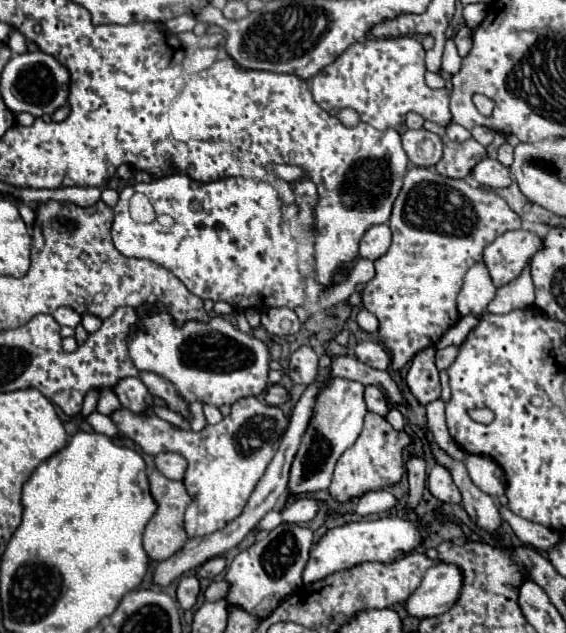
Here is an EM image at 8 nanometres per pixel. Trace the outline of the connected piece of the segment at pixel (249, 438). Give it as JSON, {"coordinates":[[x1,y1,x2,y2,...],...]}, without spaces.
{"coordinates":[[259,398,237,400,231,406,231,414,229,416,225,416,215,426,207,424,201,432,193,432,193,430,185,432,185,430,181,430,181,428,177,428,177,426,161,420,153,412,153,406,147,406,145,414,133,414,131,410,121,408,121,410,115,410,109,418,119,428,119,432,123,432,131,440,135,440,143,448,143,452,147,452,151,456,155,456,157,452,177,452,177,454,181,454,187,460,185,488,187,488,187,492,193,498,193,502,185,510,185,530,187,530,189,536,211,534,211,532,223,528,223,524,227,524,229,518,239,516,239,512,247,504,247,498,251,496,255,484,263,476,267,464,273,460,273,456,275,456,275,452,279,448,281,434,287,430,287,418,285,418,285,414,277,406,269,406,267,402,263,402]]}

